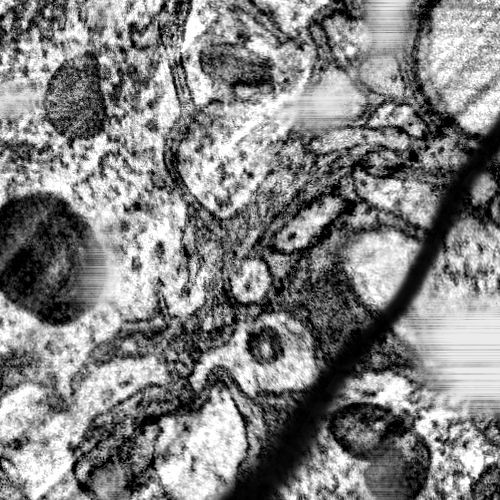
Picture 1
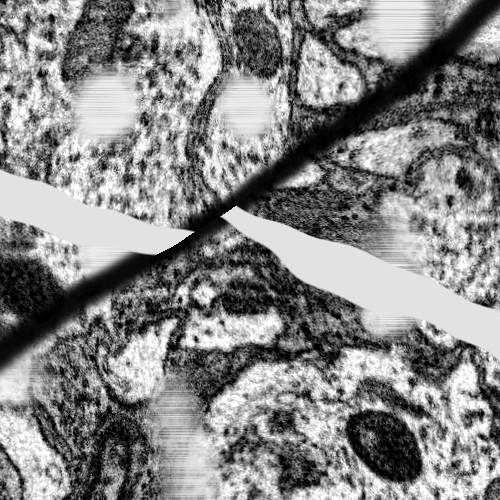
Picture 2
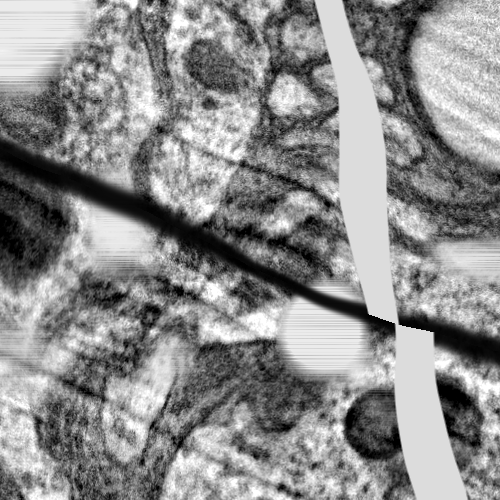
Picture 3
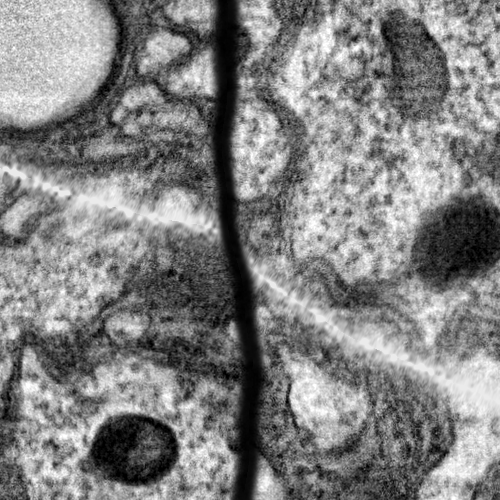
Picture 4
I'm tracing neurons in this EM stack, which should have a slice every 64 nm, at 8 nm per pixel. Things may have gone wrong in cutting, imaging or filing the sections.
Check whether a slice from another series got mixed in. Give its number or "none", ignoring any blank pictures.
none

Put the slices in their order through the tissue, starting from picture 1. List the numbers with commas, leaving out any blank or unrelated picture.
1, 3, 4, 2

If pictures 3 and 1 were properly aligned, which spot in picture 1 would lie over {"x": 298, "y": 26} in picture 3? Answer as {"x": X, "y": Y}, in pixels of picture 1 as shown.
{"x": 347, "y": 21}

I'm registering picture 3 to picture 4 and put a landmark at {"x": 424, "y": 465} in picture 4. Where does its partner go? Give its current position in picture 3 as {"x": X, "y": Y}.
{"x": 64, "y": 456}

